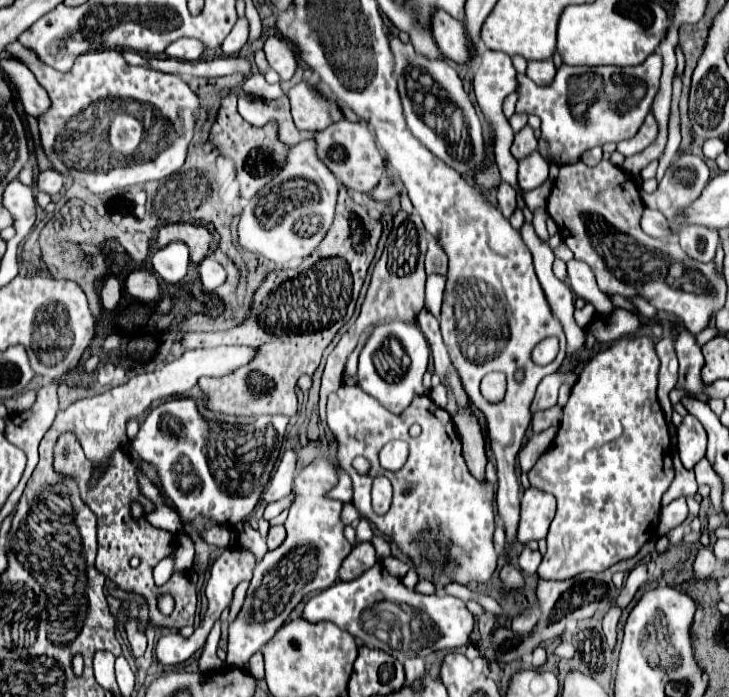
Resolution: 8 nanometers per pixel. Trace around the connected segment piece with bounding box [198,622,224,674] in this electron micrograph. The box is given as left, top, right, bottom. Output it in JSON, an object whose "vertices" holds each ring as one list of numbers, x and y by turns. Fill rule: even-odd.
{"vertices":[[216,622,216,626,212,628,212,632,210,632,210,636,206,640,206,646,202,650,202,656,198,660,198,672,200,674,204,674,204,672,210,672,212,674,212,670,224,668,224,662,220,662,218,656,216,656,218,640,220,640,220,622]]}

